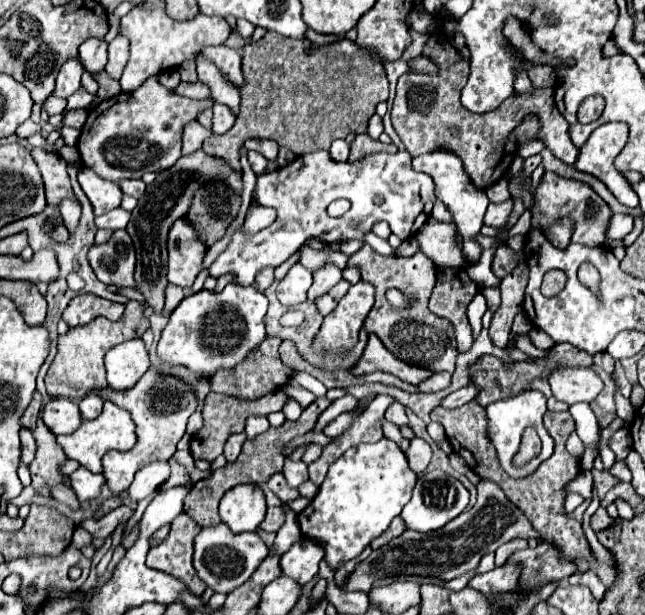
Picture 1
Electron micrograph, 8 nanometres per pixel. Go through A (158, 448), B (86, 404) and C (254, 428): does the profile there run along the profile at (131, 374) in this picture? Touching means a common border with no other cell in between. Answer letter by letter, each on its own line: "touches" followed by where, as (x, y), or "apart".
A: touches (129, 387)
B: apart
C: apart

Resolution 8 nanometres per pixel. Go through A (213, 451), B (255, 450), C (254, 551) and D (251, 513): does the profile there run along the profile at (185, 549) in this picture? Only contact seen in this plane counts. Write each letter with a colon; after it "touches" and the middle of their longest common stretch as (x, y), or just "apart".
A: apart
B: touches (192, 518)
C: touches (192, 560)
D: apart

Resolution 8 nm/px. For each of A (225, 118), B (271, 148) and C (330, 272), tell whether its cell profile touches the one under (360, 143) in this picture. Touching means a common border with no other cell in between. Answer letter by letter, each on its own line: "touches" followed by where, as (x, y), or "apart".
A: apart
B: apart
C: apart

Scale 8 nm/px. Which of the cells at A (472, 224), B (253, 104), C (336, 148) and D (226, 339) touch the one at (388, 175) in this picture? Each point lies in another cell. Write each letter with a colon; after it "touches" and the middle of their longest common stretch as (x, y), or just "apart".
A: touches (424, 174)
B: touches (312, 151)
C: touches (333, 159)
D: touches (241, 286)

